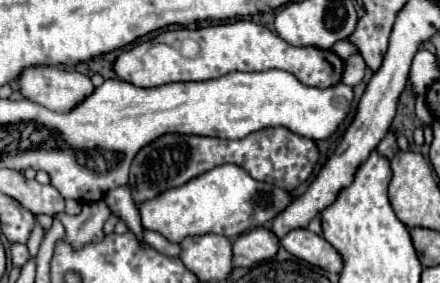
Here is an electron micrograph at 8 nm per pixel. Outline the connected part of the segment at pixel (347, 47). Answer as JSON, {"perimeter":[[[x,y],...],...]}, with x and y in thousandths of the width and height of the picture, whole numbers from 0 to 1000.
{"perimeter":[[[770,145],[770,152],[761,152],[757,166],[752,166],[752,180],[757,187],[766,187],[780,216],[793,201],[793,194],[802,194],[802,187],[811,187],[811,173],[793,152],[793,145]]]}

